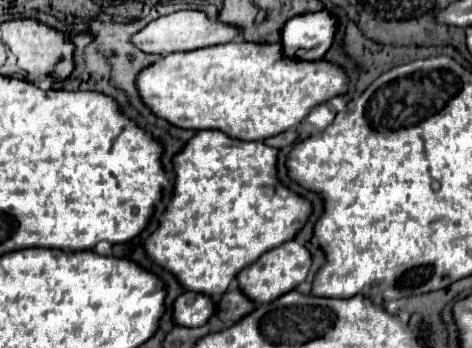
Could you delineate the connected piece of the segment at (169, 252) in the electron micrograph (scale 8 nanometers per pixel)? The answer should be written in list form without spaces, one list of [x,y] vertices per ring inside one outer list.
[[[209,129],[199,131],[175,157],[175,195],[159,229],[147,241],[147,253],[161,267],[175,273],[187,291],[207,293],[219,299],[245,267],[253,265],[269,249],[295,239],[313,215],[313,203],[277,179],[277,153],[279,149],[263,141],[241,141],[223,131]]]

